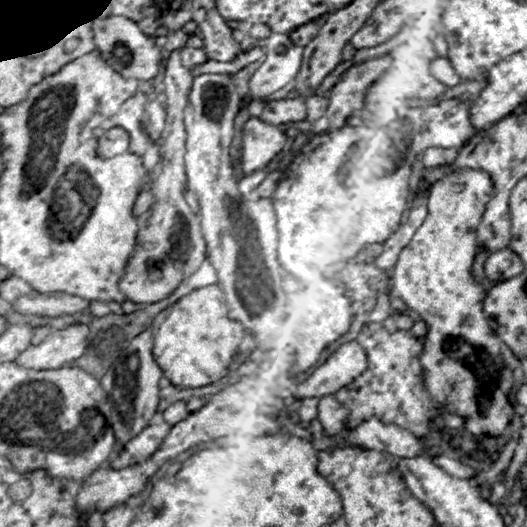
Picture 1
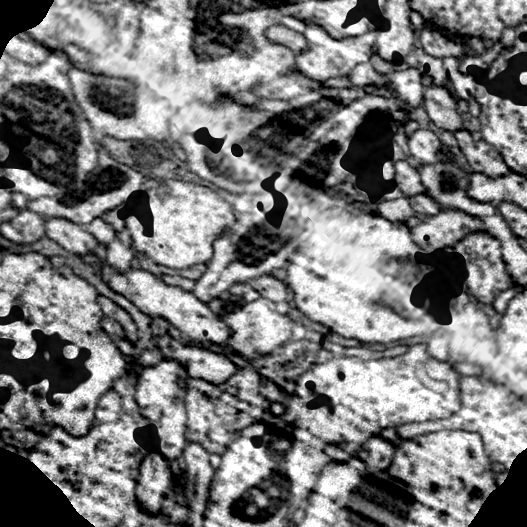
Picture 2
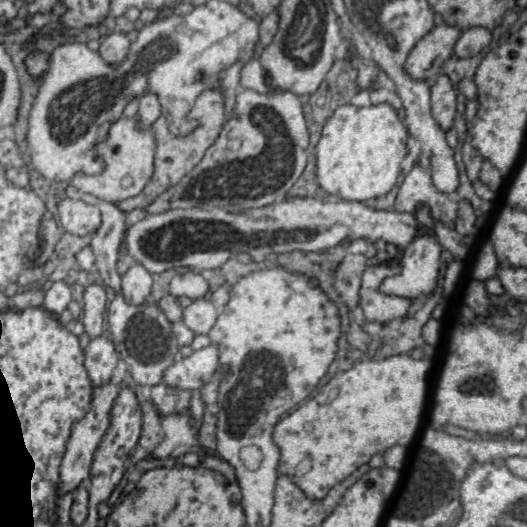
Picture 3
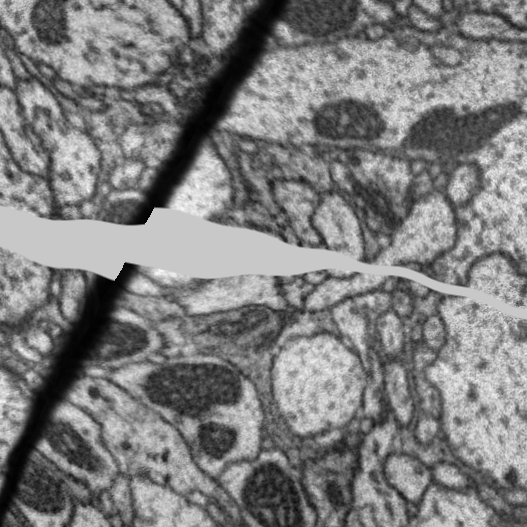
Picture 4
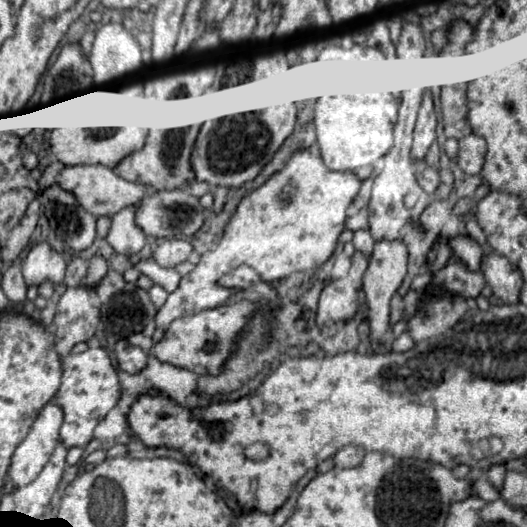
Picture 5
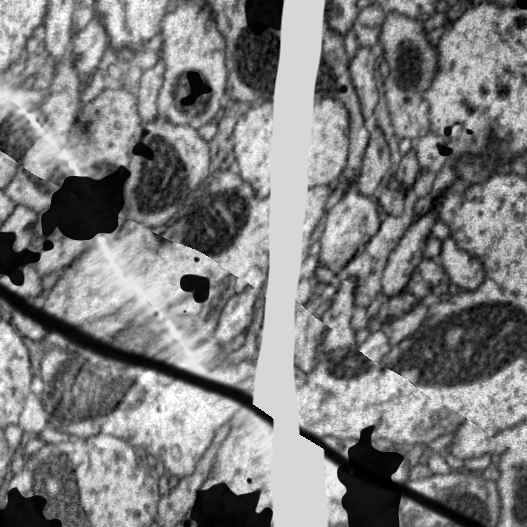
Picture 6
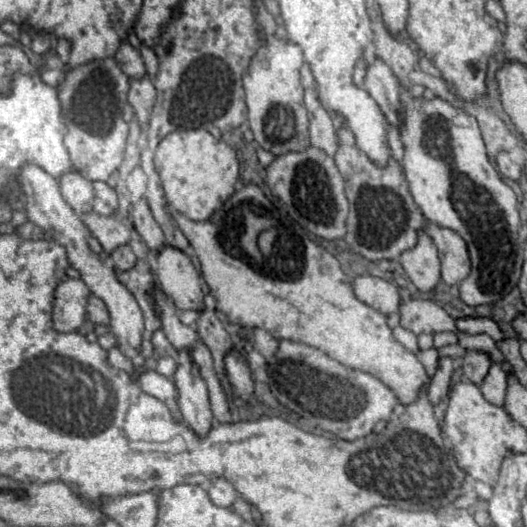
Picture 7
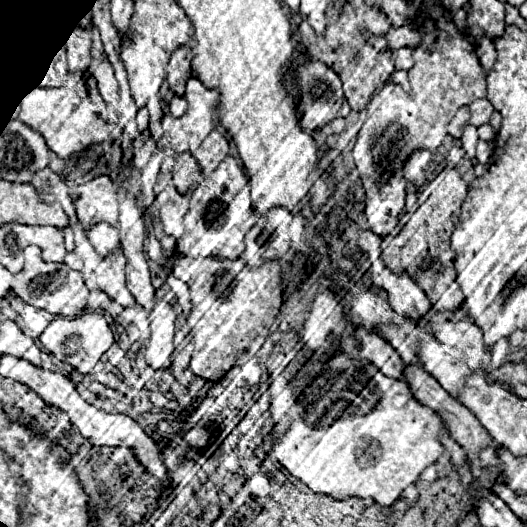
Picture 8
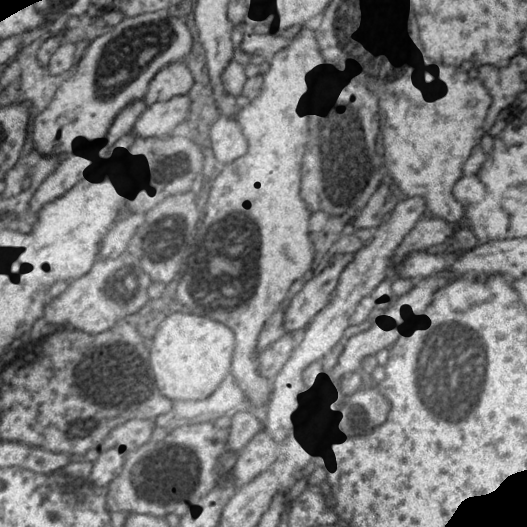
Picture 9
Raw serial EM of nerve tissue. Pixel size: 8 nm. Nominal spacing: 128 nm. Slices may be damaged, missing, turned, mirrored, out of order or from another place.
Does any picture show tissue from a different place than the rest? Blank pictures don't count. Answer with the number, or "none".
8

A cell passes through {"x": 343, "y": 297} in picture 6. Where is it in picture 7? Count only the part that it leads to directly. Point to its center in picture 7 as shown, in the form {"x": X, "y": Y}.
{"x": 193, "y": 396}

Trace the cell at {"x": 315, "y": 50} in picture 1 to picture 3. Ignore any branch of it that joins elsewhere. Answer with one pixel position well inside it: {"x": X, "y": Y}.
{"x": 84, "y": 438}

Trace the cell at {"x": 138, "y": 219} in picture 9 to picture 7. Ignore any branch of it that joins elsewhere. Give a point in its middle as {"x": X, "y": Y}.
{"x": 323, "y": 135}

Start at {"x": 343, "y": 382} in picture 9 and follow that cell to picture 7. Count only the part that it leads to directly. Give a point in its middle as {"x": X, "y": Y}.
{"x": 96, "y": 310}

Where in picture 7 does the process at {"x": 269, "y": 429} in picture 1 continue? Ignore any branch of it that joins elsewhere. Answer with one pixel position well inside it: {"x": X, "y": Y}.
{"x": 77, "y": 191}

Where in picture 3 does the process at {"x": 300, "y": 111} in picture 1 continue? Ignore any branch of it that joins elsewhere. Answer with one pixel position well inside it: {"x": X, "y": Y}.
{"x": 172, "y": 313}

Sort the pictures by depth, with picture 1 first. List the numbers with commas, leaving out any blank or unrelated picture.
1, 2, 3, 4, 5, 6, 7, 9

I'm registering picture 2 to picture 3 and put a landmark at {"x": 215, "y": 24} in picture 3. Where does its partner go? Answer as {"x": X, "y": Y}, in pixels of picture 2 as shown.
{"x": 161, "y": 24}

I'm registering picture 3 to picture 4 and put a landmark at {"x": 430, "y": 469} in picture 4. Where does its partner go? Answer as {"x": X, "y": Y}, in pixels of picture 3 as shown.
{"x": 461, "y": 51}

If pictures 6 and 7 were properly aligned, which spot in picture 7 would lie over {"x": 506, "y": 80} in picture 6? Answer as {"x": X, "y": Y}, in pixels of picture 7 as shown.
{"x": 2, "y": 141}

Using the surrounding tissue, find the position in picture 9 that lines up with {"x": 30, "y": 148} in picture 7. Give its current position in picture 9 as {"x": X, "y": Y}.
{"x": 240, "y": 510}

